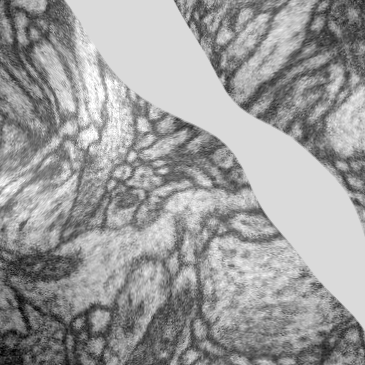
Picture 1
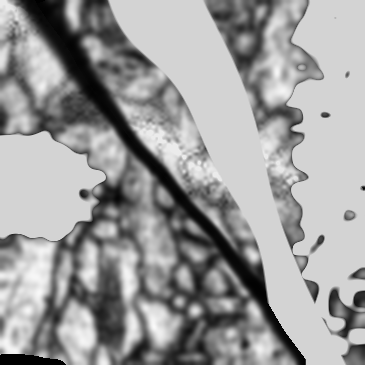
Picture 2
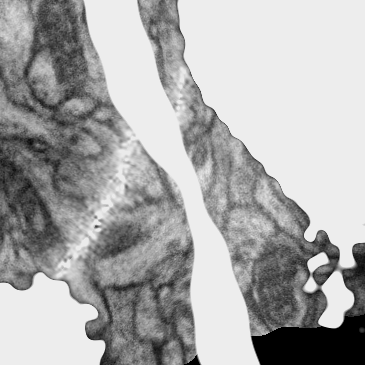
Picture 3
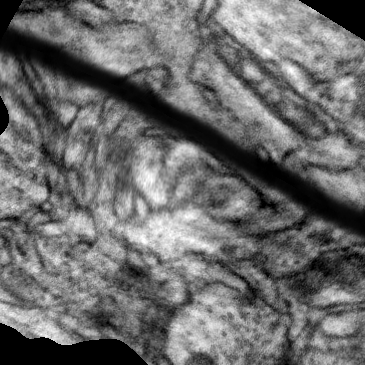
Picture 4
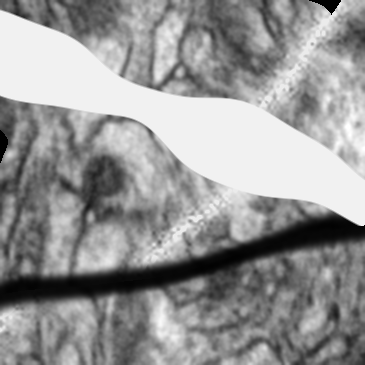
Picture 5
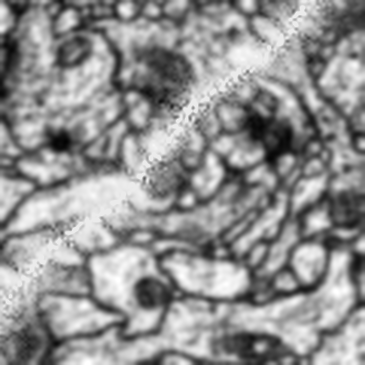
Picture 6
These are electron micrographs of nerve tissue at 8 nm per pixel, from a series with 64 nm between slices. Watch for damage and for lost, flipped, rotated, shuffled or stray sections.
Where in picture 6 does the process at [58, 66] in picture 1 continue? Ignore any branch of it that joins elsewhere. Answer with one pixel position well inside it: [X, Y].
[309, 260]

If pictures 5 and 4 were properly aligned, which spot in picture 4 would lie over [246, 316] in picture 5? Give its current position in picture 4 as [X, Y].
[67, 180]

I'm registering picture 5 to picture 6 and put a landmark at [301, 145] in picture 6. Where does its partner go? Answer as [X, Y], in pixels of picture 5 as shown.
[209, 306]

